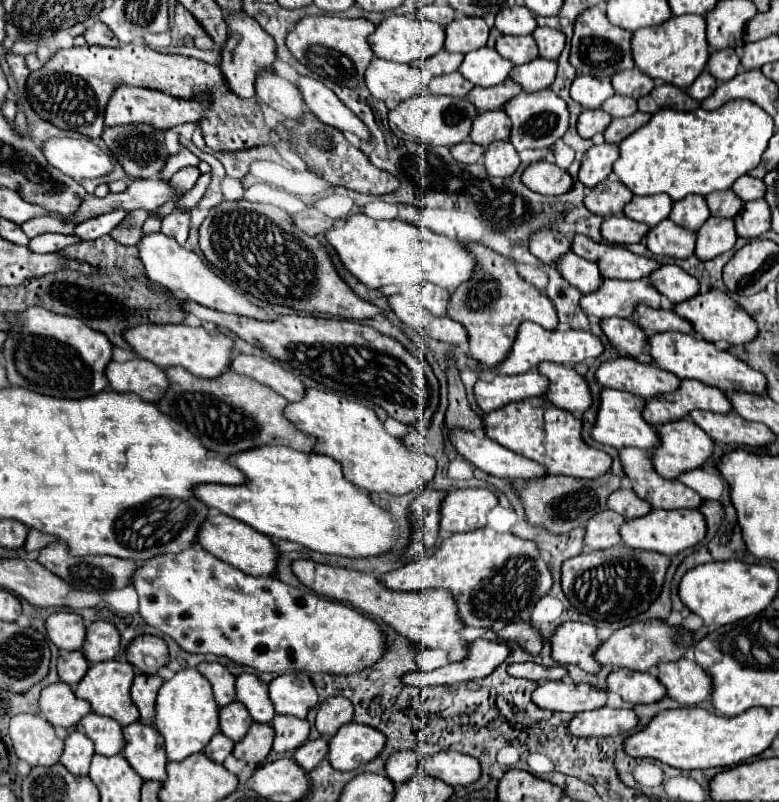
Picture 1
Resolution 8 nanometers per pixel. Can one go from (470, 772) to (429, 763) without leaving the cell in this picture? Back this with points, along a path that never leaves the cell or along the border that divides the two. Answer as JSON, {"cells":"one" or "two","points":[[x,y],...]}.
{"cells":"one","points":[[464,771],[440,765]]}

